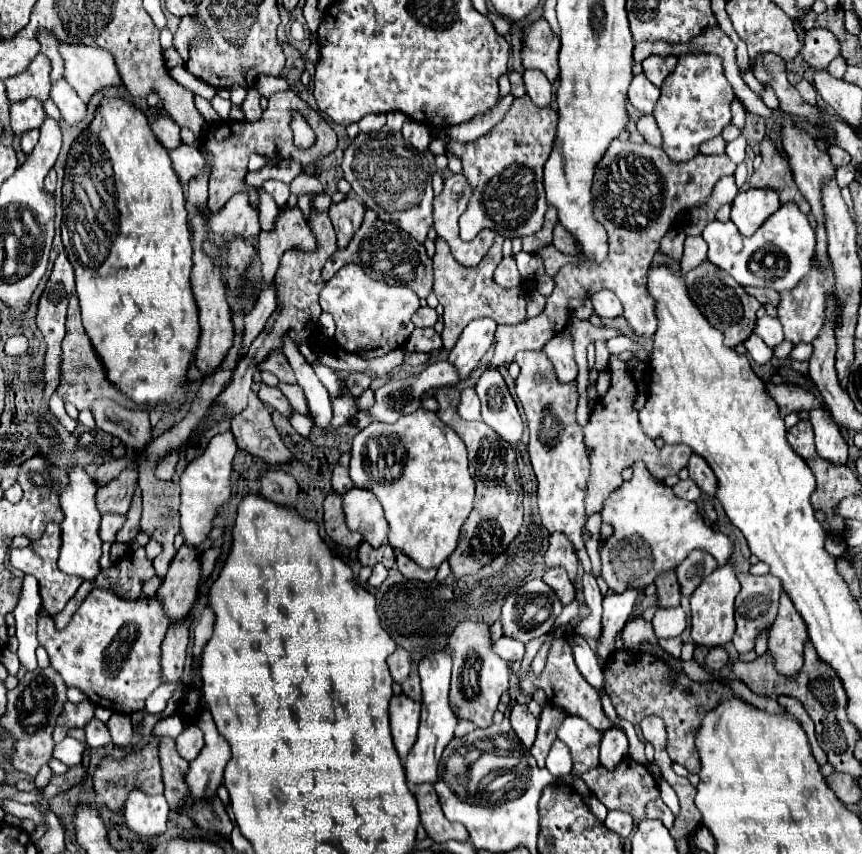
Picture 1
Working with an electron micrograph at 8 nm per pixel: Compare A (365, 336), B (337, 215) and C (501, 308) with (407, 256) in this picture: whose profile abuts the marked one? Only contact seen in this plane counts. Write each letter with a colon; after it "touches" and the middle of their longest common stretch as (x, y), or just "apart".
A: touches (375, 278)
B: touches (356, 231)
C: touches (433, 274)

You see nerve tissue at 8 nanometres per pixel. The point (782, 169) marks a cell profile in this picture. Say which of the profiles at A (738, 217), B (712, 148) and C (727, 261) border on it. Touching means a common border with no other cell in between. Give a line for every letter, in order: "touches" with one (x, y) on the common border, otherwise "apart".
A: touches (768, 187)
B: apart
C: touches (796, 206)

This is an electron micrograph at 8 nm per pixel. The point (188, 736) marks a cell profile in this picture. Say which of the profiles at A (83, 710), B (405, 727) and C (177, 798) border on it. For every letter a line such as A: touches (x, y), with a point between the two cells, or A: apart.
A: apart
B: apart
C: touches (179, 752)

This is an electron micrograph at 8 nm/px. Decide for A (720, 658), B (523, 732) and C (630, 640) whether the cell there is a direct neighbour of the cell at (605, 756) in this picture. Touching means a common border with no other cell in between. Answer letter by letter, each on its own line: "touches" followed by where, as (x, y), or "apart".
A: apart
B: apart
C: apart

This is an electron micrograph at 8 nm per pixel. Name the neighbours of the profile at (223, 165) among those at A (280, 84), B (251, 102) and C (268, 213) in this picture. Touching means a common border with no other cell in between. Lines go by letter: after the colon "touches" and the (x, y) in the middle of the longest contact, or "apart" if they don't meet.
A: touches (278, 92)
B: touches (255, 120)
C: touches (259, 199)

